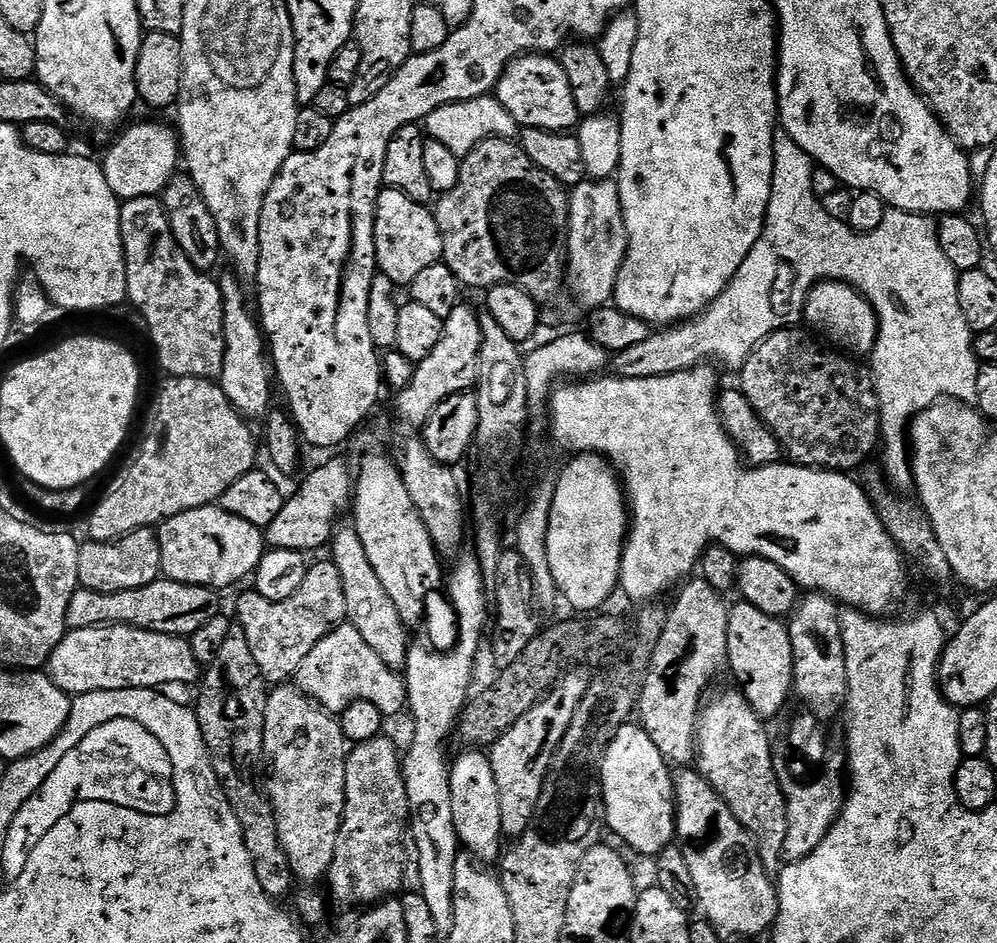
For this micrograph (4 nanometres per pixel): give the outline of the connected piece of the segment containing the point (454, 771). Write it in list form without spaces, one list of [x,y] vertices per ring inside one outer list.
[[[464,750],[450,764],[450,803],[454,806],[454,826],[461,845],[481,862],[499,861],[502,856],[500,840],[502,830],[502,805],[498,798],[498,781],[494,778],[491,759],[480,750]]]

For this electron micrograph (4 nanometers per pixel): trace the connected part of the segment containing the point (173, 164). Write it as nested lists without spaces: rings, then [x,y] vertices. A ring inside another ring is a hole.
[[[136,124],[129,132],[124,132],[116,140],[116,145],[105,154],[102,167],[106,174],[106,182],[110,182],[110,190],[120,201],[133,200],[143,196],[160,196],[164,187],[177,175],[182,164],[182,149],[175,127],[167,128],[164,124]]]

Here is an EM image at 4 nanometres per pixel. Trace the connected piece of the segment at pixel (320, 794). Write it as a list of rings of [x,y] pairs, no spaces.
[[[276,686],[268,693],[266,702],[266,714],[264,715],[264,756],[272,763],[272,777],[266,780],[266,795],[272,804],[272,812],[276,816],[278,826],[278,838],[282,842],[282,850],[286,850],[286,858],[292,867],[293,877],[297,881],[305,880],[305,885],[312,886],[315,880],[323,881],[328,875],[328,867],[334,862],[334,850],[336,849],[336,835],[340,833],[340,823],[344,817],[344,779],[346,778],[346,762],[350,751],[349,741],[342,734],[342,726],[339,719],[333,713],[328,712],[306,693],[296,686]]]

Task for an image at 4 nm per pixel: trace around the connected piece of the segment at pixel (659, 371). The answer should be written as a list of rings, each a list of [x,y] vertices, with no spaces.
[[[777,131],[774,138],[774,174],[768,212],[764,215],[764,229],[750,254],[746,254],[746,262],[738,266],[738,274],[734,274],[726,290],[722,290],[718,299],[699,316],[667,330],[653,331],[646,342],[615,353],[610,360],[610,372],[622,378],[658,378],[685,372],[687,368],[698,368],[709,362],[739,370],[749,354],[767,336],[779,328],[791,328],[801,323],[808,296],[817,284],[825,280],[842,280],[863,294],[880,319],[876,345],[870,357],[870,371],[872,383],[876,385],[876,395],[880,398],[882,452],[884,448],[882,471],[893,485],[911,485],[912,467],[906,433],[912,418],[919,412],[925,412],[931,404],[939,404],[942,398],[972,402],[978,394],[981,363],[976,358],[972,328],[966,318],[962,318],[962,306],[958,306],[960,278],[950,258],[942,254],[937,221],[931,215],[889,208],[878,230],[856,232],[847,222],[826,214],[821,197],[816,197],[812,189],[812,168],[814,161],[808,157],[806,150],[802,150],[802,146],[798,146],[788,132]]]

